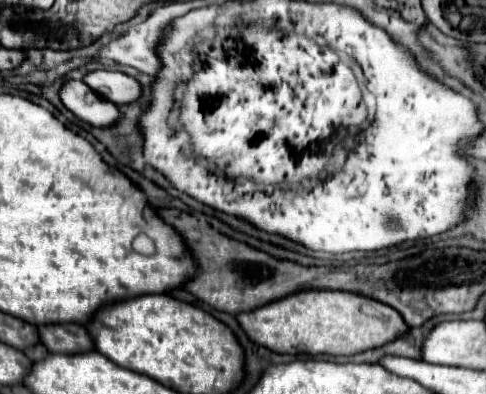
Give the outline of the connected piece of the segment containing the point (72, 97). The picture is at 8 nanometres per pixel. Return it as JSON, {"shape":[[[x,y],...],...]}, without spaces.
{"shape":[[[65,81],[59,89],[59,97],[75,117],[95,127],[113,125],[119,115],[117,107],[111,101],[99,97],[83,81]]]}

